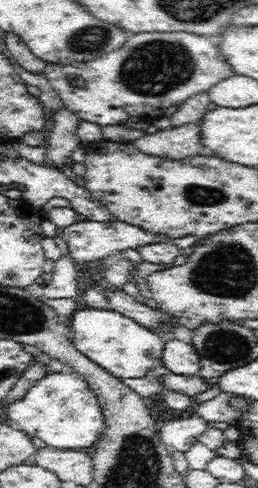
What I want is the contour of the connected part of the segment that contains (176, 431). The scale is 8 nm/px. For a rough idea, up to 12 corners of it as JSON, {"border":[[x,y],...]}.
{"border":[[199,415],[165,422],[157,435],[170,450],[198,442],[209,422]]}

